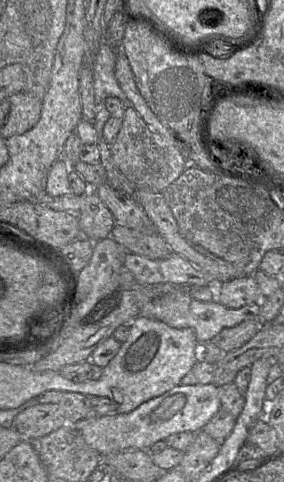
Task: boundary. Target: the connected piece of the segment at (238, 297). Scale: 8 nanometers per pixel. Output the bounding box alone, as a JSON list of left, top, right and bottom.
[215,275,260,309]

